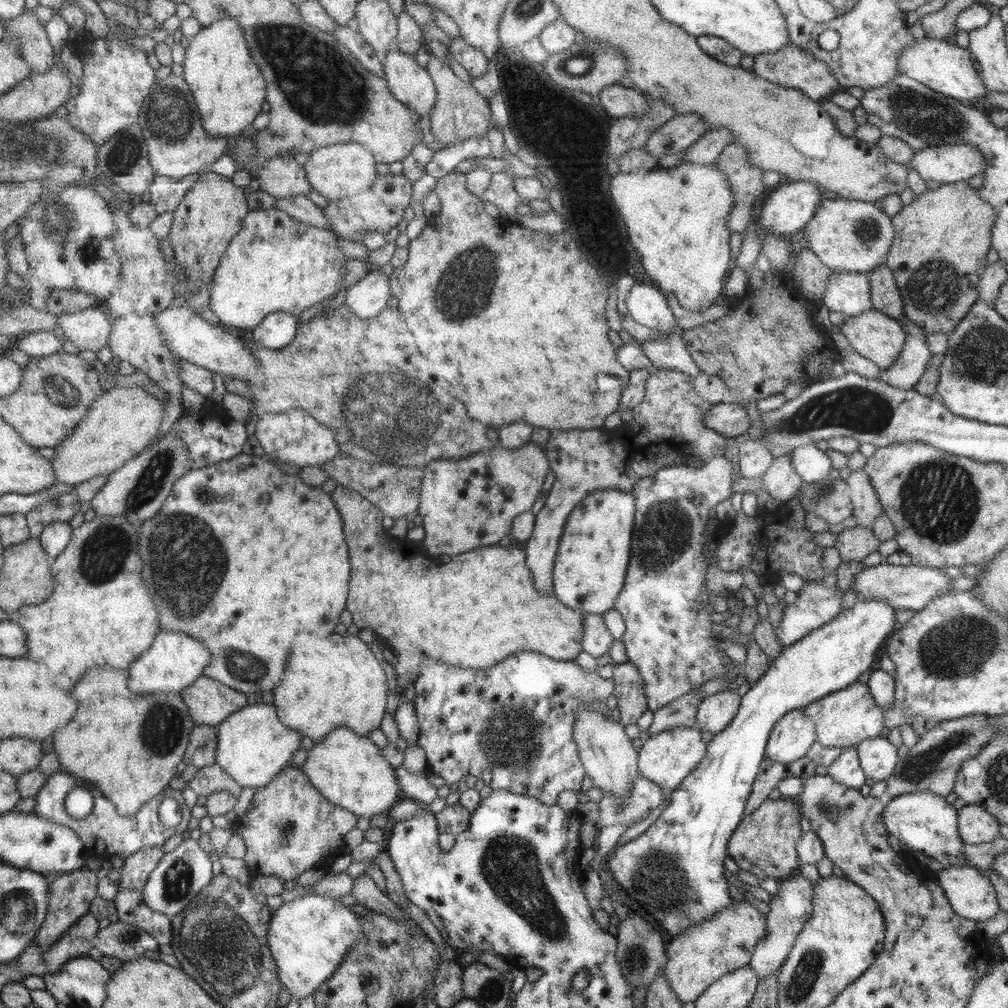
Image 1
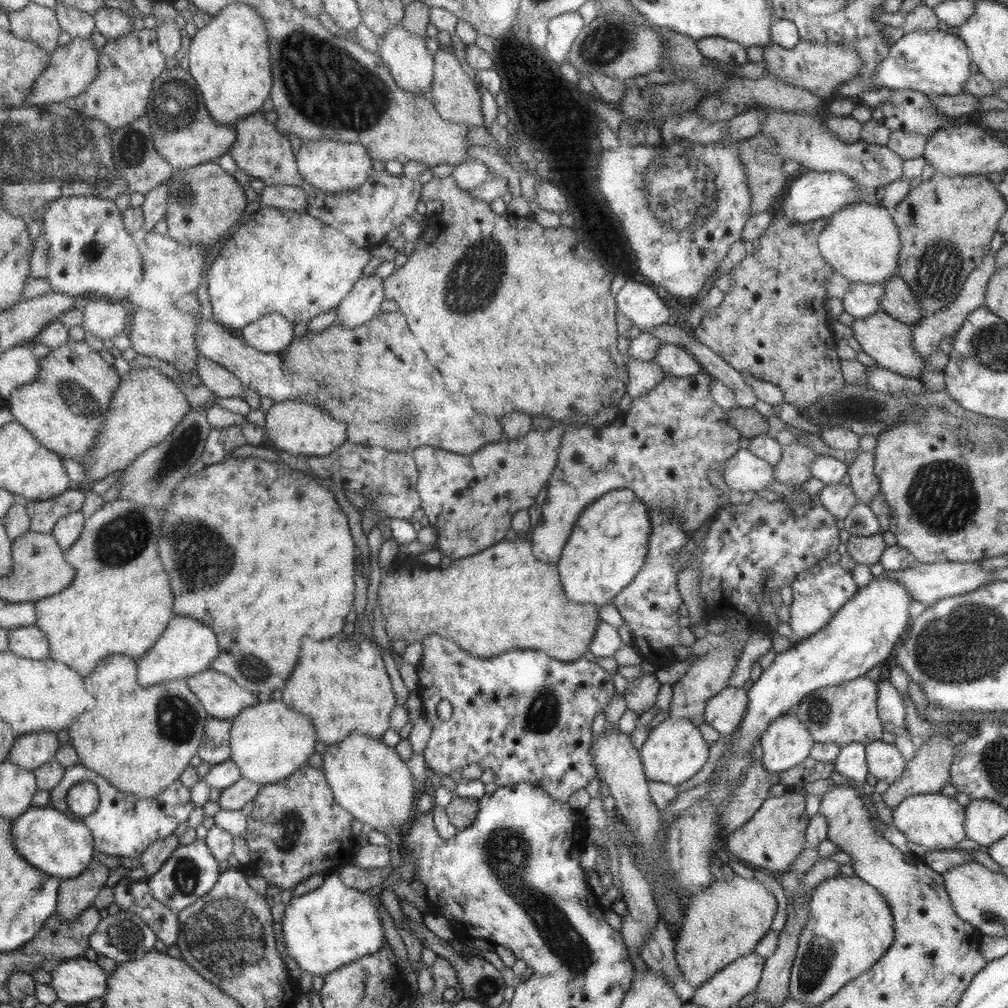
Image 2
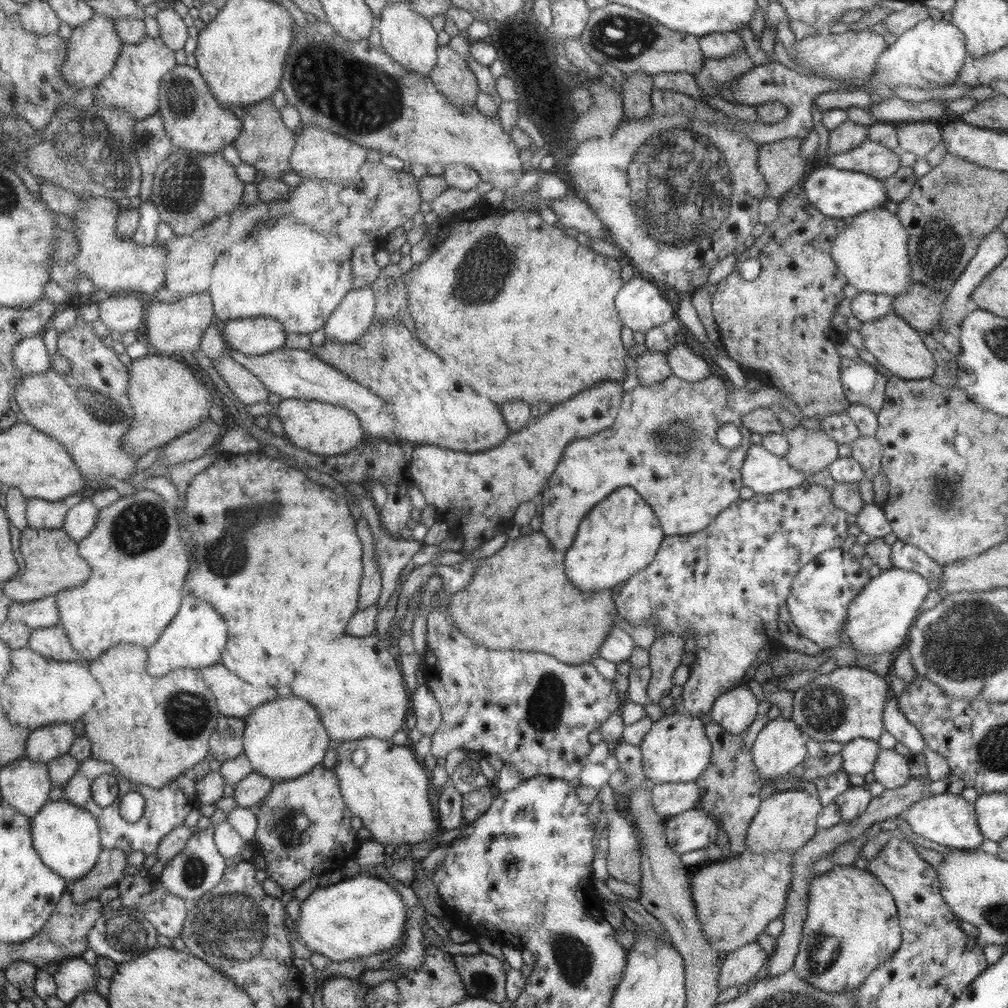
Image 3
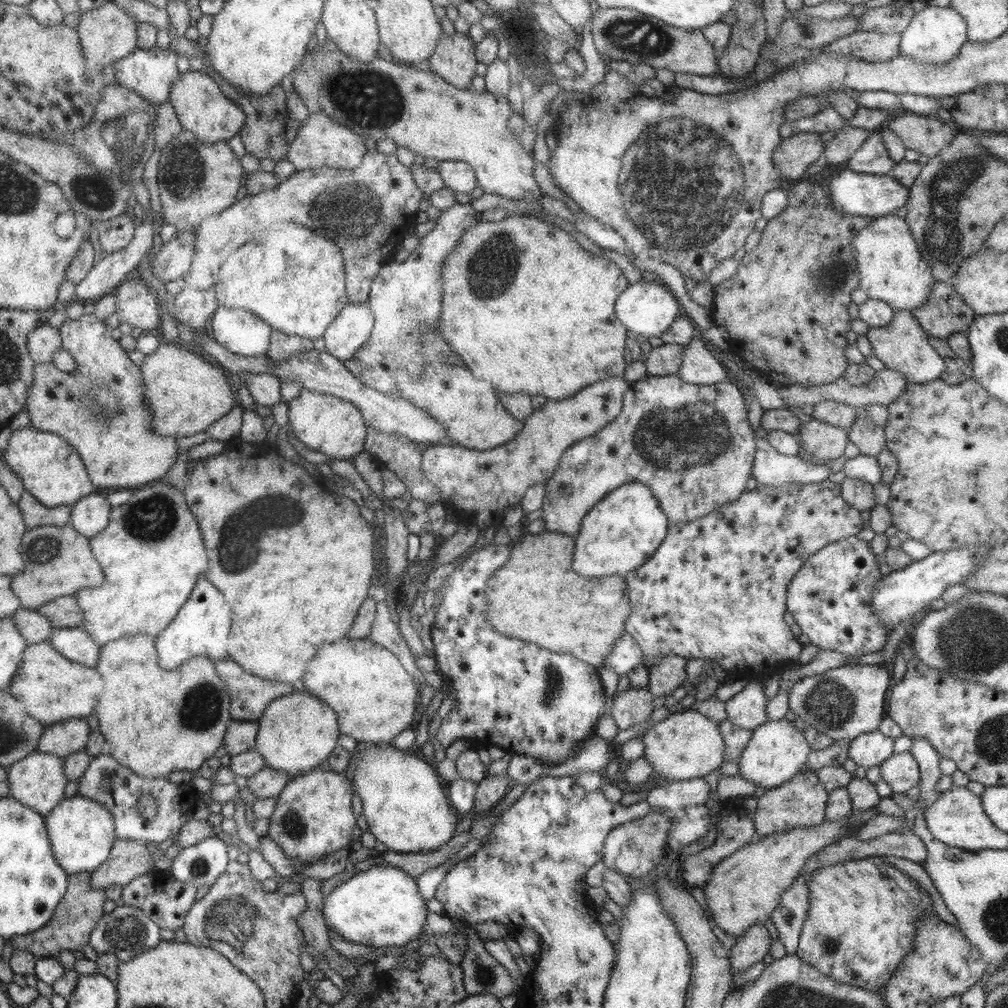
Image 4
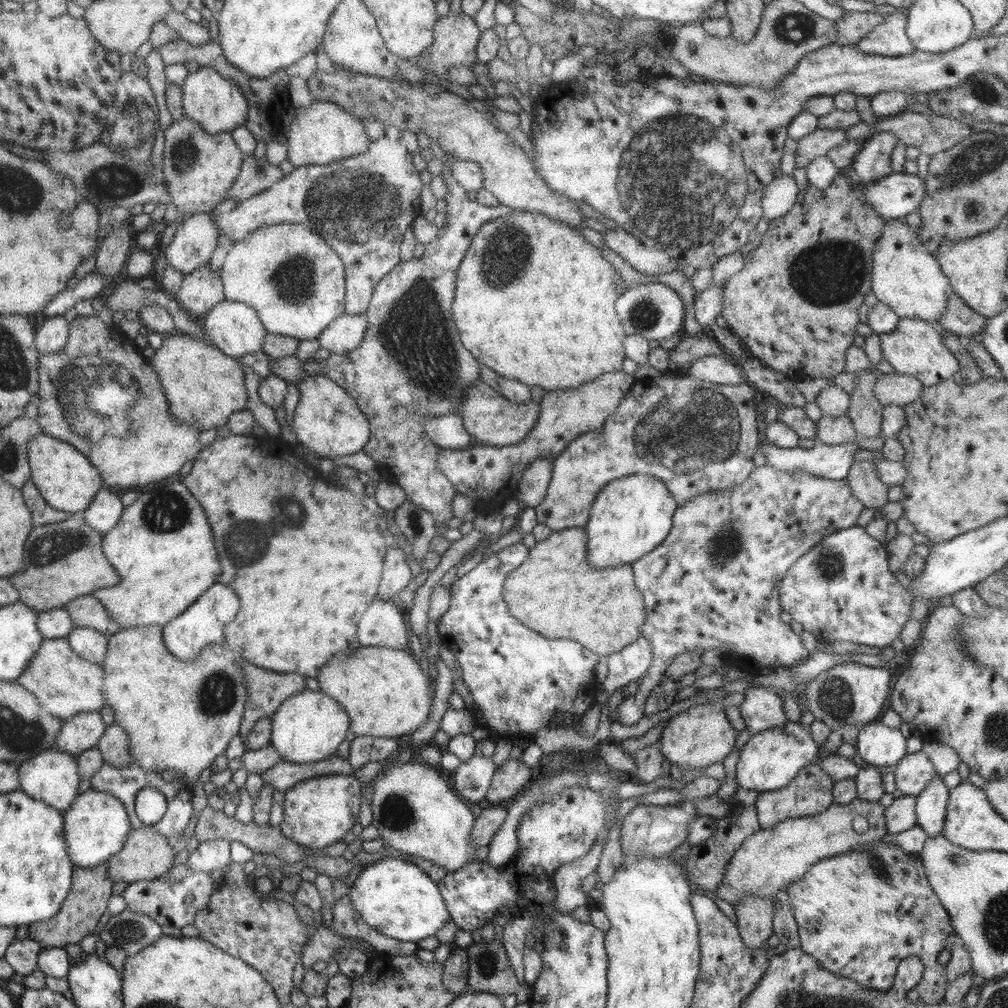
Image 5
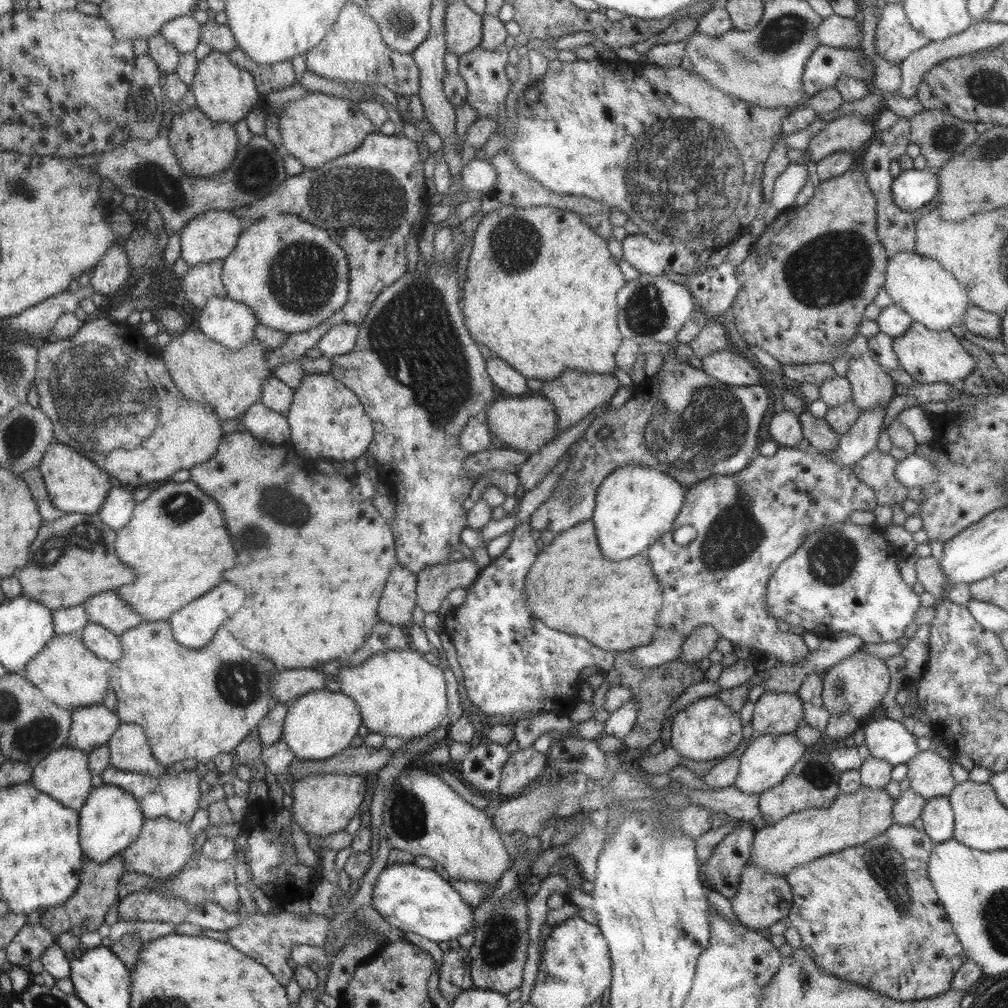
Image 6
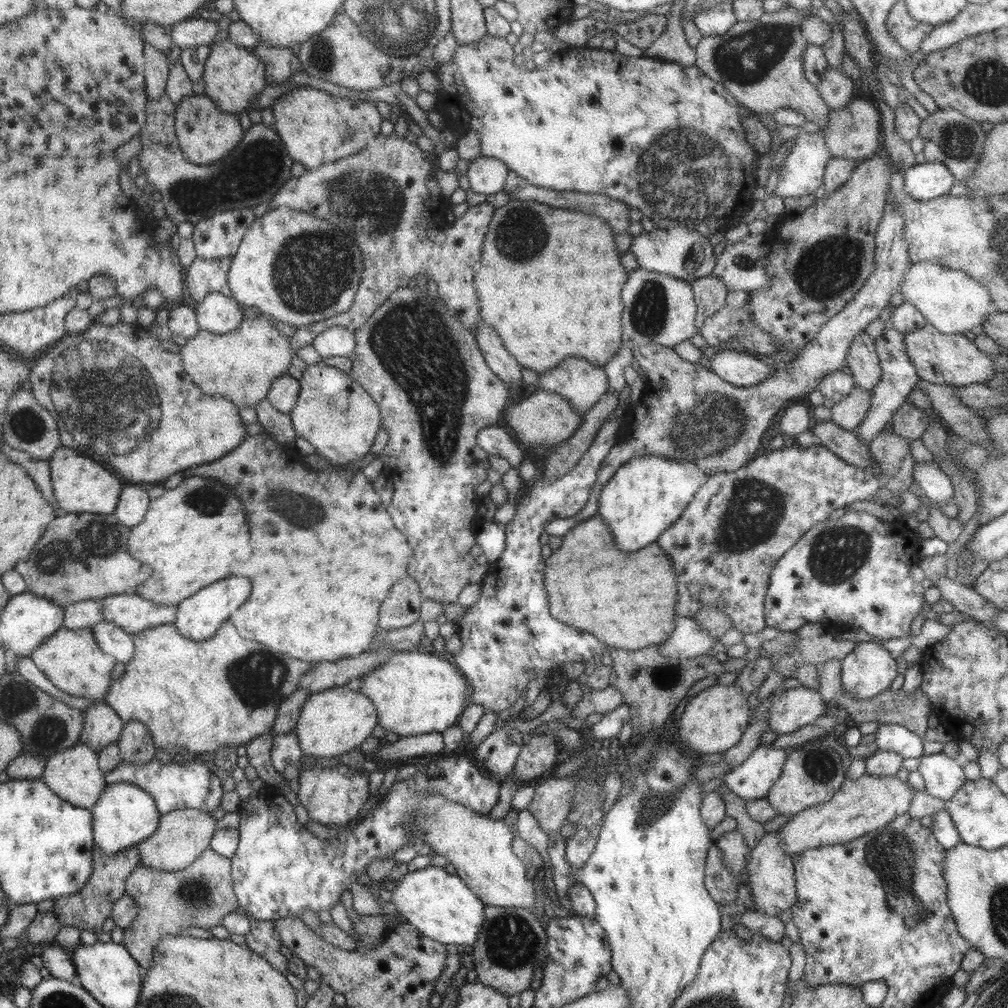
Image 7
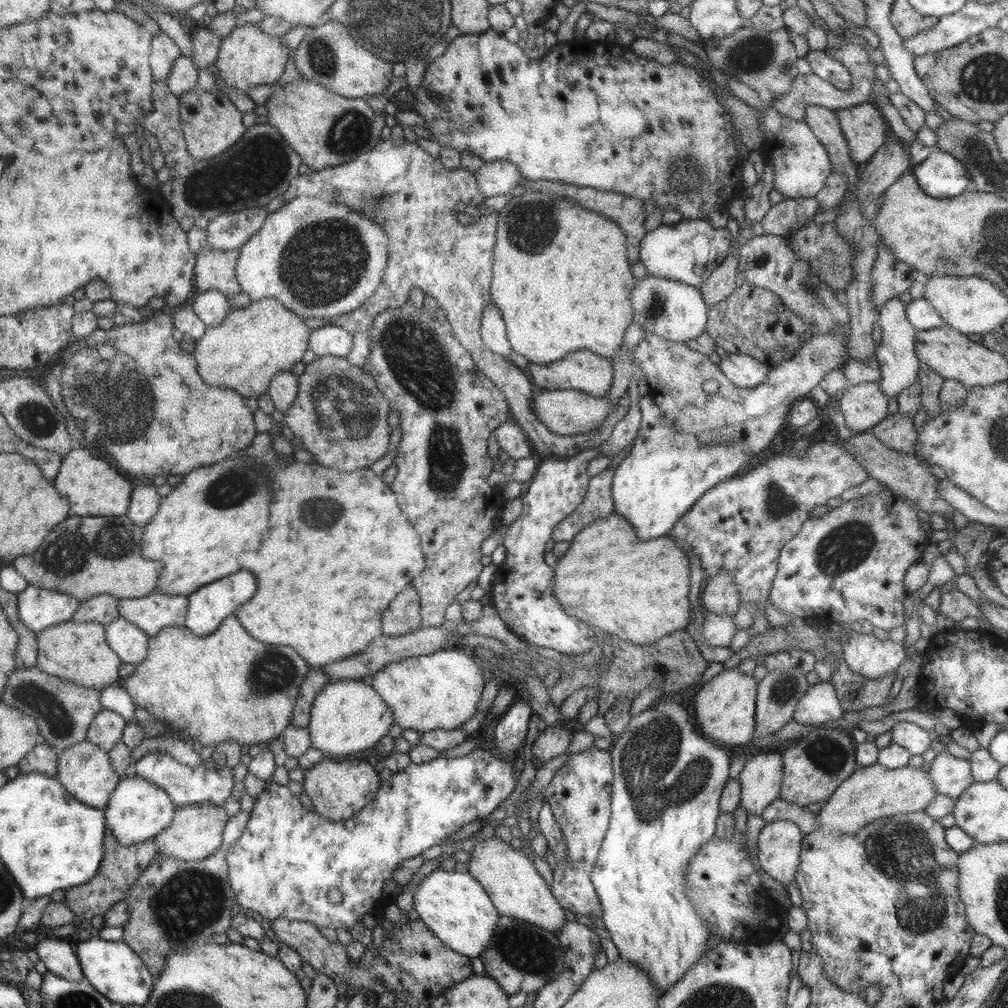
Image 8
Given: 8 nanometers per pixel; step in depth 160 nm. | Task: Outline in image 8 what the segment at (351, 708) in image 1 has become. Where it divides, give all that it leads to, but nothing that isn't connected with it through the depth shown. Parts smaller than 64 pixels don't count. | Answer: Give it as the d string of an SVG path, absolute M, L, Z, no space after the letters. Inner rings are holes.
M450 648L384 665L371 678L371 685L383 697L394 712L394 724L400 728L412 728L425 733L431 730L454 730L472 718L482 700L486 688L486 671L474 662L472 656L464 654L463 648Z

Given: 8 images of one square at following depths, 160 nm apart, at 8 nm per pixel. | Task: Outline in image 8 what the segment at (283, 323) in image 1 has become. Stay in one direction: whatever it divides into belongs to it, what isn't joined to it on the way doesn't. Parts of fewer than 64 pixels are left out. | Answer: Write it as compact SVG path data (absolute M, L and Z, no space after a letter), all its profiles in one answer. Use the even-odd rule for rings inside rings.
M200 291L190 305L207 327L224 323L232 309L228 297L220 291Z

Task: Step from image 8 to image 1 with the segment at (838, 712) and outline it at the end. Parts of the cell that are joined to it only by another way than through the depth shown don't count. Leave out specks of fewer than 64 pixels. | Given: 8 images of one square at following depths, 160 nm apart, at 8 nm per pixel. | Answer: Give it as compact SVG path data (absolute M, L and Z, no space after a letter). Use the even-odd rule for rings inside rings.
M736 690L715 692L703 698L696 713L697 728L712 734L722 732L738 712L741 697Z

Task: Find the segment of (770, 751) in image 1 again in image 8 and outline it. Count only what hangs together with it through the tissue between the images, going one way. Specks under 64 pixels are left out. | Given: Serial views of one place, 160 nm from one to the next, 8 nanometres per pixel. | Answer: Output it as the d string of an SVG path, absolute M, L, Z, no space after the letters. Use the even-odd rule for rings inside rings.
M763 753L753 756L746 761L737 778L742 788L740 804L748 813L760 815L768 804L780 799L783 776L782 755Z

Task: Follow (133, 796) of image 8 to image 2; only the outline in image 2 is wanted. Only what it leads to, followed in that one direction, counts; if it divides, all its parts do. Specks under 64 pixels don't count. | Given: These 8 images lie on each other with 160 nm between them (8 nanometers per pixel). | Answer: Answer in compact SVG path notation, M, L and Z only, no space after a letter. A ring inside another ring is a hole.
M52 806L32 807L11 824L19 855L40 872L63 879L76 878L87 870L94 852L94 836L82 818L60 812Z

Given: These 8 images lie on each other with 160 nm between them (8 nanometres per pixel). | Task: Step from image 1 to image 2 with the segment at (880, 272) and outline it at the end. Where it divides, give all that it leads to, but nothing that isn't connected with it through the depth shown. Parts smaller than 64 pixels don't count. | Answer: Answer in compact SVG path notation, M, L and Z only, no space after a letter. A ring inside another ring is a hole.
M892 276L882 285L884 294L880 306L883 312L908 326L923 319L917 297L903 278Z

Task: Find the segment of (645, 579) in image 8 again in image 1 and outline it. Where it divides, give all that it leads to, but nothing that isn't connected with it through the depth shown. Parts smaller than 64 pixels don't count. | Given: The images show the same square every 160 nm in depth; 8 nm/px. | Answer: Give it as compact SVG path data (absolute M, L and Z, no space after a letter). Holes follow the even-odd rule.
M337 487L332 490L332 496L340 503L342 516L344 518L344 529L346 530L348 544L352 546L352 568L354 576L351 578L351 597L348 599L347 609L353 616L353 623L359 629L370 628L376 635L382 636L382 639L390 647L392 653L396 655L398 664L394 664L394 672L398 676L398 694L403 695L409 684L413 684L421 673L420 668L424 661L428 659L444 661L446 665L461 666L462 668L490 668L496 664L506 661L510 656L520 652L538 652L543 656L550 657L552 660L575 661L576 656L583 652L583 613L575 609L568 608L563 601L558 600L556 595L548 595L541 592L535 585L535 576L527 565L527 552L520 550L514 545L501 548L499 545L494 547L476 548L475 551L464 552L463 555L452 557L449 564L442 564L440 560L428 558L426 551L416 544L404 538L404 546L399 538L388 538L388 534L382 530L382 509L378 505L372 504L367 498L359 492L348 487Z

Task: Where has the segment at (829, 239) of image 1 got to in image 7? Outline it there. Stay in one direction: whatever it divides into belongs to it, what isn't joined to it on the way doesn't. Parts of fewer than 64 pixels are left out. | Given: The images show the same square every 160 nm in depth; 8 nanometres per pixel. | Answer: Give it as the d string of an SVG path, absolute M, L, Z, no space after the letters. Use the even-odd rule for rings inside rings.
M932 261L910 262L902 284L897 288L903 300L913 304L928 324L942 334L964 334L967 330L980 331L986 316L997 313L988 289L971 276Z

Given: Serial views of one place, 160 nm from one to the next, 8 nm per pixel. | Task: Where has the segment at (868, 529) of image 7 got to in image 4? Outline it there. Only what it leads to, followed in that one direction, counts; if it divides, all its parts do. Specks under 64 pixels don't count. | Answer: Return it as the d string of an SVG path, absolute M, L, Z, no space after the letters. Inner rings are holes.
M848 536L846 539L828 544L819 552L804 562L797 574L790 581L787 589L787 611L792 614L795 626L800 633L806 634L811 644L820 649L831 649L846 657L860 657L873 652L879 652L886 646L887 636L892 628L885 626L873 613L871 607L876 584L884 578L880 572L877 560L880 556L874 555L868 542L858 540L857 536Z

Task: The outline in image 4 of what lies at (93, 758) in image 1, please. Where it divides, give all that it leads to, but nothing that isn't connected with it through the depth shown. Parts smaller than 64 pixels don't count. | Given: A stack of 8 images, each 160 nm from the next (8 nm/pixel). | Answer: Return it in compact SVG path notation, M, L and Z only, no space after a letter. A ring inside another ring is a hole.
M135 634L104 645L95 668L106 684L95 706L97 731L104 735L108 744L105 754L114 756L132 772L148 778L168 777L174 770L187 770L196 774L204 761L214 757L216 750L222 746L232 720L232 700L215 663L208 657L188 660L176 670L164 669L159 664L156 637Z

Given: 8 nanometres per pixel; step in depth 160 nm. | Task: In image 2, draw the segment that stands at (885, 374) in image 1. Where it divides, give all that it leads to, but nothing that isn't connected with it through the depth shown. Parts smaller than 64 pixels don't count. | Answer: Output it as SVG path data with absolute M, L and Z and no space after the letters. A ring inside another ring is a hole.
M991 250L984 255L982 262L968 275L968 278L963 284L962 290L959 292L959 295L956 297L954 302L951 302L948 306L945 306L944 309L934 313L930 317L924 317L922 320L918 321L916 324L910 325L912 333L912 344L916 349L916 352L922 356L924 359L928 358L932 353L939 350L939 342L946 337L953 337L956 334L956 331L962 326L962 323L966 318L978 308L985 306L985 292L987 289L988 279L996 272L995 268L995 256Z

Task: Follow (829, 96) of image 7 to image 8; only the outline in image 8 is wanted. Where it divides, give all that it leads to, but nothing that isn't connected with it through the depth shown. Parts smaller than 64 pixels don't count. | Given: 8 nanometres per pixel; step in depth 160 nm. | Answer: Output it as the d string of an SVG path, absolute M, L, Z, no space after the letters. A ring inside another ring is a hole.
M811 51L805 55L806 60L810 64L813 74L822 80L829 82L838 90L848 90L852 84L851 73L843 66L842 63L824 51Z

